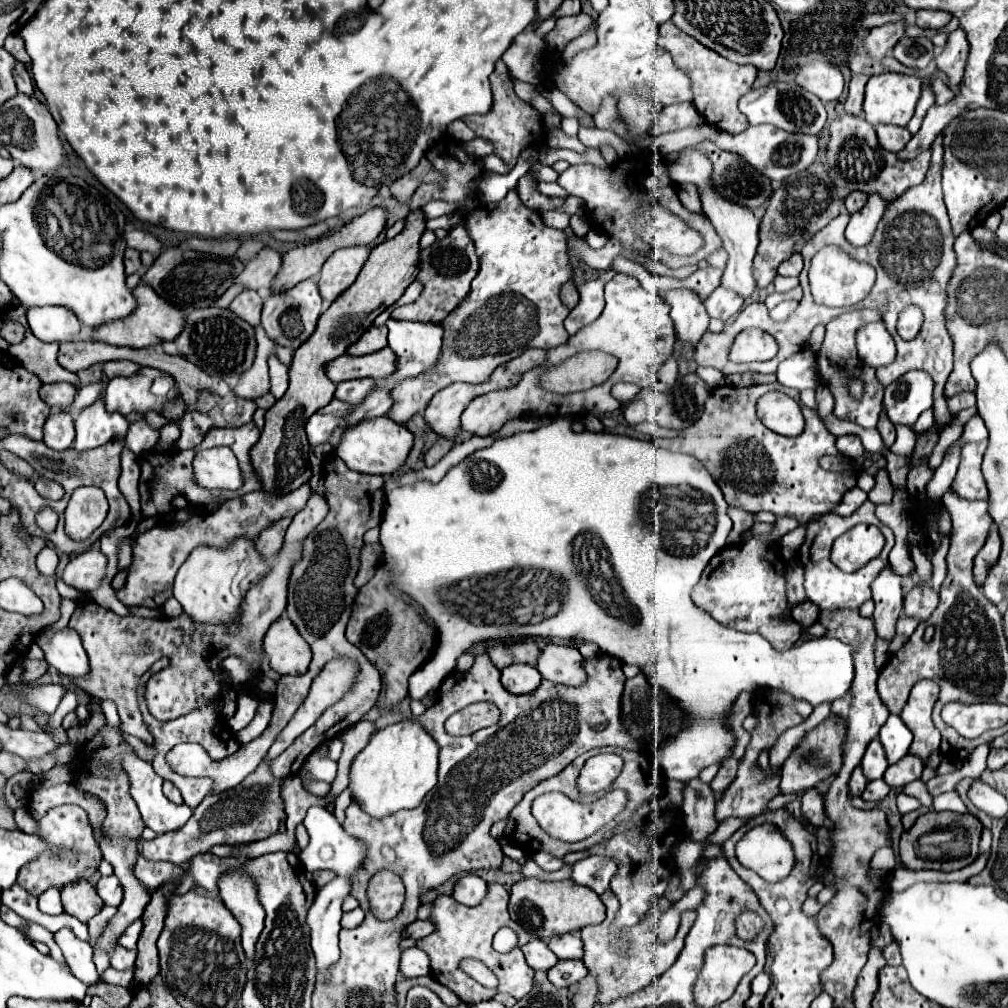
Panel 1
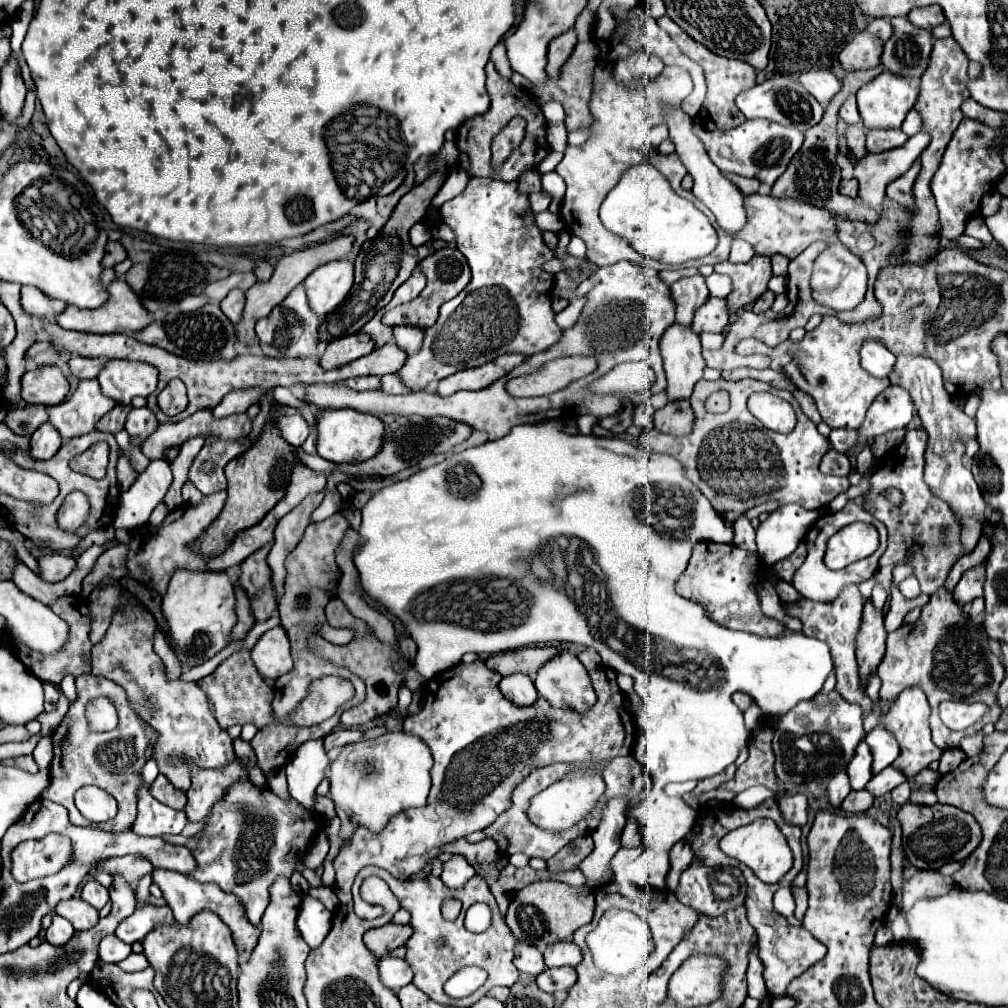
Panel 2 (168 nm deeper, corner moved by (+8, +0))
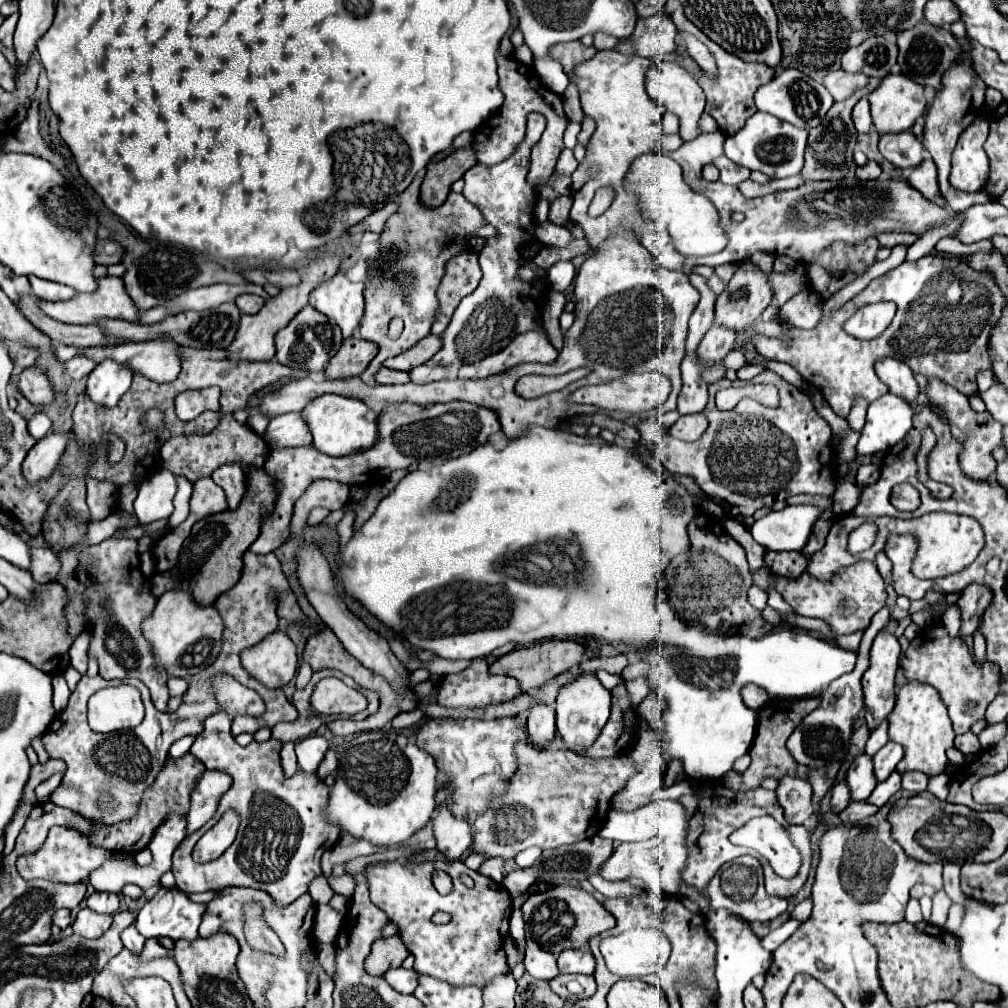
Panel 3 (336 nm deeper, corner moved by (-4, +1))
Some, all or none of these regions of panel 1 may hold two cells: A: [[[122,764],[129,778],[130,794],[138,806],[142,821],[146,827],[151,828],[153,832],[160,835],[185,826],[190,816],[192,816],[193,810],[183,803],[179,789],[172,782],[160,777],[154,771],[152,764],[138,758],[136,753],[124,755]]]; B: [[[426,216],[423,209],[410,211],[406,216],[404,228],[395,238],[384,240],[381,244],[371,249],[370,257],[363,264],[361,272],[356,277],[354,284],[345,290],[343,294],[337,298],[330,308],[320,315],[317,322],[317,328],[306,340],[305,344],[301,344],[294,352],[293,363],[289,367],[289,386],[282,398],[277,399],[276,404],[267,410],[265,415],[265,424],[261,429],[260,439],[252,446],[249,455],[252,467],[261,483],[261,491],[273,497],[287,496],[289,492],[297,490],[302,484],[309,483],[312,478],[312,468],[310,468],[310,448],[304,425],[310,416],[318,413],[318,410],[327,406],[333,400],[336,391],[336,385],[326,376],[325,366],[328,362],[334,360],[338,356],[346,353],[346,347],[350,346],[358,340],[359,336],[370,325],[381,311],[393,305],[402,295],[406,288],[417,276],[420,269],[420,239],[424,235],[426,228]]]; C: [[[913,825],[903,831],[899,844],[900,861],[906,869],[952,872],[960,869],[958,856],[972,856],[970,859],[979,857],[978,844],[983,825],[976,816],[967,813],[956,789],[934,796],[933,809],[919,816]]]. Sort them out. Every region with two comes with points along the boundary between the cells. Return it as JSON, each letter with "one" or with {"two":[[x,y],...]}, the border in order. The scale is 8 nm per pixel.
{"A":{"two":[[165,780],[162,783],[162,792],[173,803],[183,803]]},"B":"one","C":{"two":[[932,809],[949,810],[966,813]]}}

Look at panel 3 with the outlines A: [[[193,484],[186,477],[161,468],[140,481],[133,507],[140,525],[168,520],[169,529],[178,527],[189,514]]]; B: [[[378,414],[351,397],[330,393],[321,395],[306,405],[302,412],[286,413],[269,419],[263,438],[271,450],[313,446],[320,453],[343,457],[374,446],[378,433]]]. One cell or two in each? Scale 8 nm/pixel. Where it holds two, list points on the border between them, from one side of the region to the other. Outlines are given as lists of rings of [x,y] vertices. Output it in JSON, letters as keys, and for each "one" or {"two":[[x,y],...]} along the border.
{"A":{"two":[[176,476],[176,489],[172,498],[172,512],[168,519]]},"B":{"two":[[301,412],[301,417],[311,435],[312,445]]}}

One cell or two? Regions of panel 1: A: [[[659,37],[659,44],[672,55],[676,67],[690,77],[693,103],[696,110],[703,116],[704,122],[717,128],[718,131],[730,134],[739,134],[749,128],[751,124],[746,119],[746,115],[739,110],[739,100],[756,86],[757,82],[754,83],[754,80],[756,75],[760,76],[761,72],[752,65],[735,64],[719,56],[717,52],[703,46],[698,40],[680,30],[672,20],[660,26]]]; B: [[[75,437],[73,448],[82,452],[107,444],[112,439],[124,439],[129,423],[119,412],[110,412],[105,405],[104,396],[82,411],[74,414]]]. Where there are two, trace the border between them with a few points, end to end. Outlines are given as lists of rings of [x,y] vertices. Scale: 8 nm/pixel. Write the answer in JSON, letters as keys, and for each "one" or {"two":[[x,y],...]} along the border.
{"A":"one","B":"one"}

